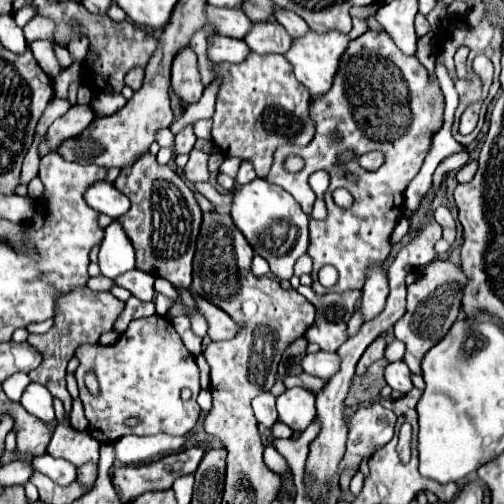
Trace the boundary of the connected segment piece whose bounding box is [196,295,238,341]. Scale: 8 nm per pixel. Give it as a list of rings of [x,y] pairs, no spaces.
[[[196,295],[196,301],[198,301],[198,311],[206,317],[210,325],[208,335],[212,341],[228,341],[238,333],[238,323],[234,323],[230,315],[226,315],[218,307],[212,307],[212,303],[208,303],[206,299],[200,299],[198,295]]]

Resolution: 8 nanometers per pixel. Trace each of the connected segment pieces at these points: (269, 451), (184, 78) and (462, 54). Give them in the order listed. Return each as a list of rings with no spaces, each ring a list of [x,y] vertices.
[[[266,445],[266,449],[264,449],[264,463],[276,473],[286,473],[288,471],[286,459],[272,445]]]
[[[190,47],[180,51],[172,63],[172,89],[180,97],[184,107],[196,103],[202,97],[204,85],[200,83],[196,55]]]
[[[460,47],[454,55],[454,63],[456,63],[456,77],[464,79],[464,71],[466,71],[466,57],[468,57],[468,47]]]

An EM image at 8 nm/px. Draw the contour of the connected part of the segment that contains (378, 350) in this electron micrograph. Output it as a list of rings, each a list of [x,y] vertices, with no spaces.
[[[382,337],[376,339],[376,341],[364,351],[364,355],[360,357],[360,361],[358,361],[358,365],[356,365],[356,375],[364,375],[366,369],[368,369],[374,361],[382,359],[382,357],[384,357],[384,349],[386,349],[386,341],[384,341]]]

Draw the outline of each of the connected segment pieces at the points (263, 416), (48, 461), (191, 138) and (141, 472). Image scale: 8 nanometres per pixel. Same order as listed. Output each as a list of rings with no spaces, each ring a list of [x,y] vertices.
[[[260,393],[254,401],[252,401],[252,407],[254,407],[254,413],[256,413],[256,419],[260,425],[266,425],[266,427],[272,427],[276,421],[278,421],[278,413],[276,413],[276,403],[274,403],[274,395],[270,393]]]
[[[42,455],[42,457],[36,457],[32,463],[34,463],[36,471],[48,475],[58,485],[70,485],[76,479],[76,467],[64,459],[56,459],[52,455]]]
[[[186,125],[186,127],[176,135],[176,151],[178,151],[178,155],[190,153],[192,147],[194,147],[194,143],[196,143],[196,135],[194,135],[194,131],[192,131],[192,125]]]
[[[190,447],[148,465],[124,465],[114,471],[112,481],[120,489],[122,503],[128,503],[146,491],[170,489],[176,481],[176,471],[180,475],[194,473],[198,463],[202,461],[202,455],[204,451],[200,447]]]

